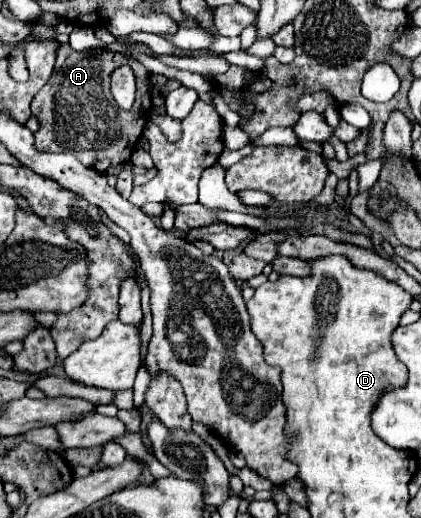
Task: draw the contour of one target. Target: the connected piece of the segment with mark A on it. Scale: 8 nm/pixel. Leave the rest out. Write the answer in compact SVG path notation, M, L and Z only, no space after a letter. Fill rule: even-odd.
M64 44L58 48L50 80L32 100L32 116L40 122L38 132L34 132L34 146L40 152L74 152L86 168L106 172L130 160L150 118L148 72L142 64L128 60L118 52L76 52ZM124 64L134 70L138 84L138 96L128 112L122 112L110 94L110 74Z

